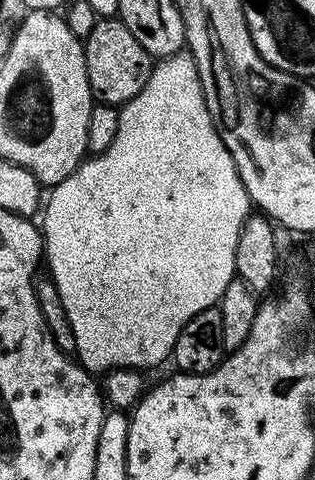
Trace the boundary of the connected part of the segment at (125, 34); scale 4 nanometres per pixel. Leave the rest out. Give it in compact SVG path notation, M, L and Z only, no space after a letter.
M118 19L96 20L93 31L85 38L83 54L92 94L104 105L121 107L136 97L141 87L145 87L153 68L153 58L137 39L133 39L129 27Z

